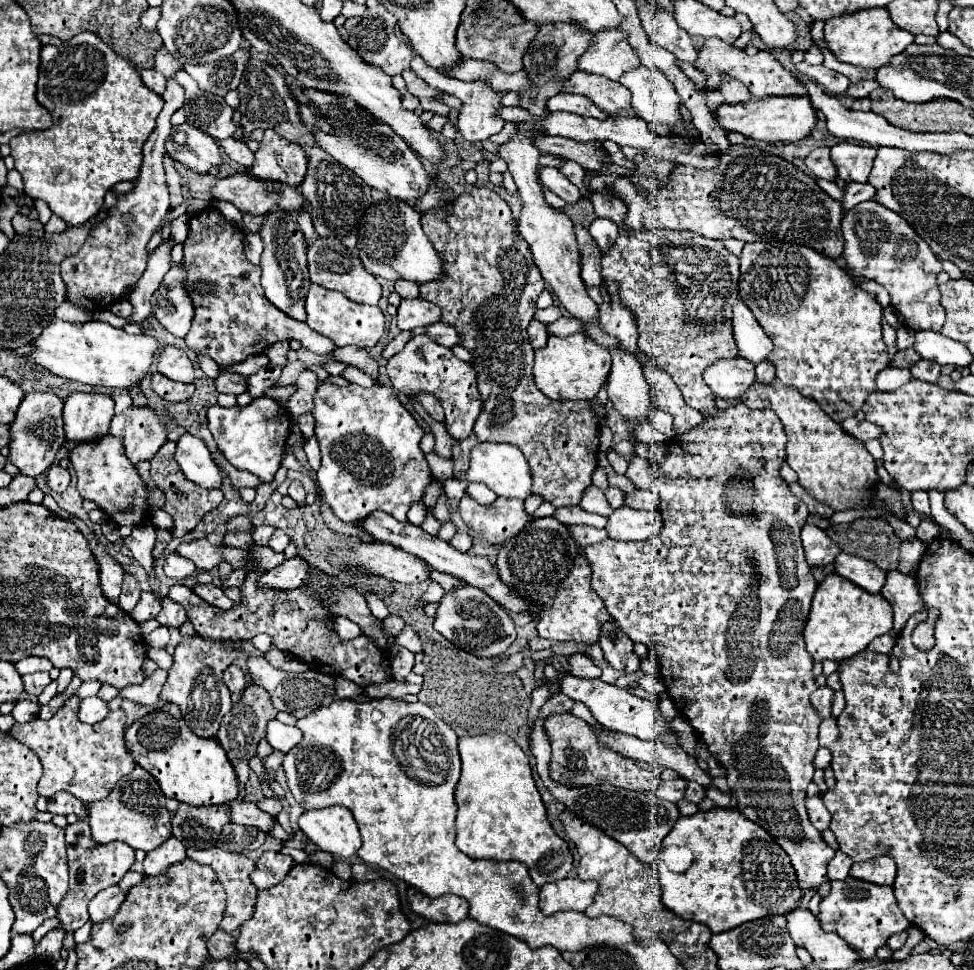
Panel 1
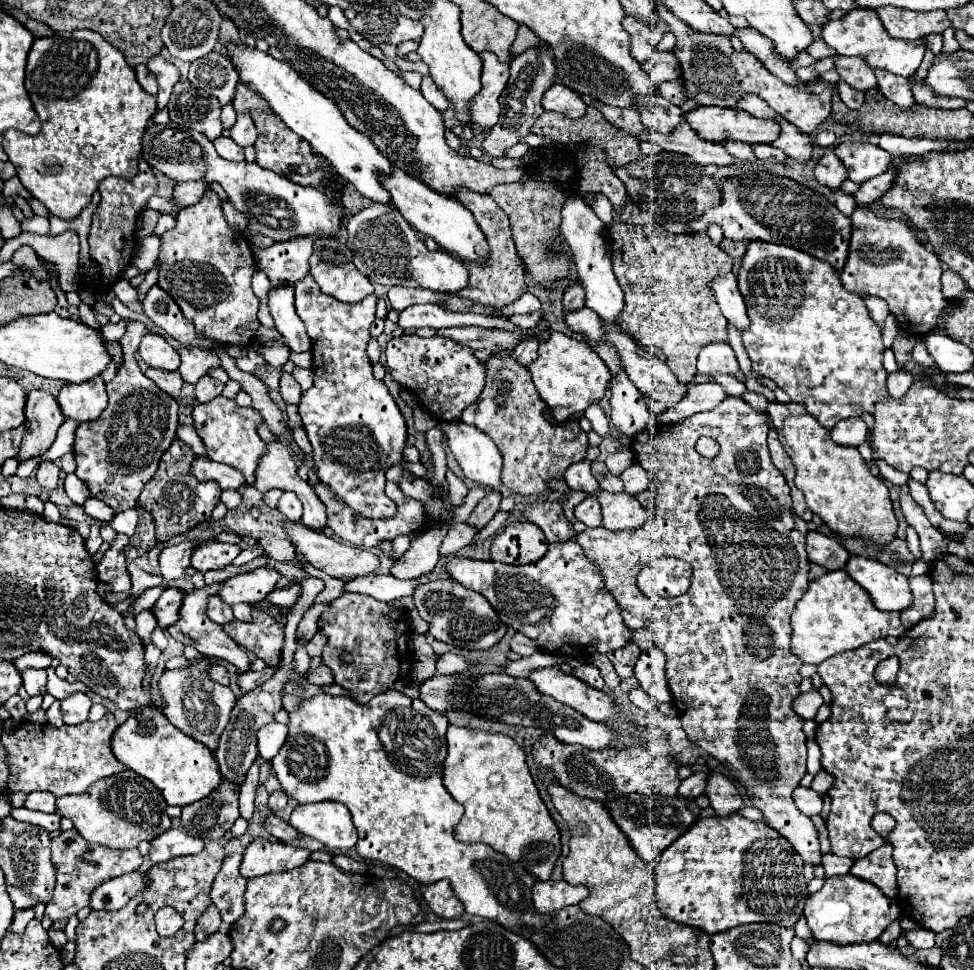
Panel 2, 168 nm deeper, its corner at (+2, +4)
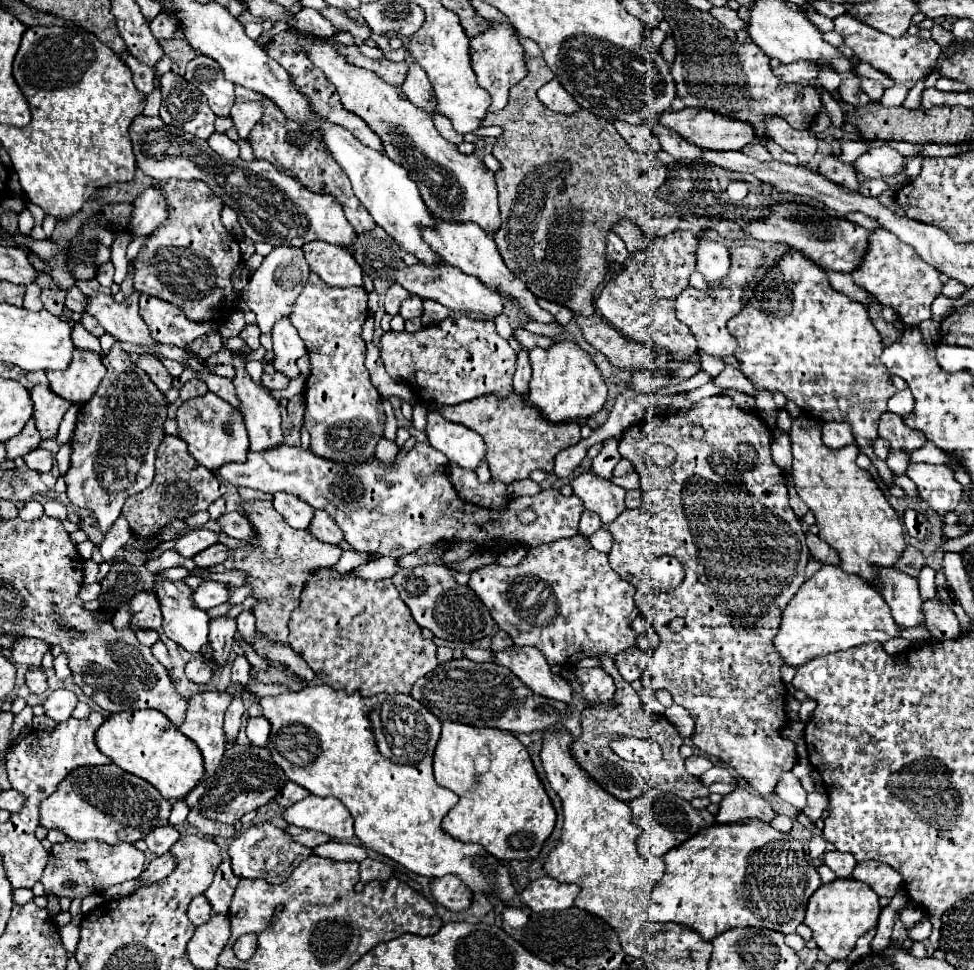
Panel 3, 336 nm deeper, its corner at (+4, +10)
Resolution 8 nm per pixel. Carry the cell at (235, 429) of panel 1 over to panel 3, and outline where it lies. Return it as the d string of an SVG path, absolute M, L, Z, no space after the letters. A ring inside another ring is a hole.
M208 392L204 396L198 396L194 400L182 402L178 412L176 412L176 422L178 422L178 438L182 438L188 446L190 456L200 464L206 466L210 472L218 470L222 464L228 462L244 462L246 452L248 452L248 434L244 426L244 418L240 410L218 398L216 394ZM230 424L232 434L228 434L222 426Z

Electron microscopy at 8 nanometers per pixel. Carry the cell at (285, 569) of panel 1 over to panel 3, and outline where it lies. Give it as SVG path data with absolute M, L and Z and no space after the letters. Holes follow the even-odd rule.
M202 582L202 586L198 586L192 594L194 606L202 610L214 608L226 600L228 600L228 590L224 584L218 584L218 582Z

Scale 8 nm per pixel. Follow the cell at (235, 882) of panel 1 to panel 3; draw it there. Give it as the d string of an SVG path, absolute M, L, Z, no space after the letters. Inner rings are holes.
M222 862L214 874L214 882L210 884L210 888L204 892L204 896L210 900L212 910L216 914L226 914L230 908L230 900L232 894L236 890L236 884L240 882L240 878L236 878L232 874L230 862Z

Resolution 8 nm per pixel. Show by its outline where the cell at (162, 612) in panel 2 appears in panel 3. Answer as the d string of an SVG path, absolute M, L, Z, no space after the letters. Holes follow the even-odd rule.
M140 592L128 602L128 610L132 614L130 628L136 630L160 630L162 614L160 604L152 592Z

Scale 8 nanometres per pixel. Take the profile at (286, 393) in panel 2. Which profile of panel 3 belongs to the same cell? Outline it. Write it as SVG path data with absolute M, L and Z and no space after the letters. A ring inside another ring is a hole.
M280 372L262 374L262 386L268 388L268 390L284 390L288 386L288 378Z

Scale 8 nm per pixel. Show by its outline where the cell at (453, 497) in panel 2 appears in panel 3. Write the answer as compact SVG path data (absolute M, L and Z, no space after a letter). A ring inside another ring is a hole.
M450 464L448 466L448 476L450 476L450 482L454 484L454 488L458 490L460 498L466 500L466 502L472 502L472 504L478 504L478 506L484 506L484 508L506 508L508 504L508 492L506 492L506 484L502 482L478 482L476 478L476 472L470 472L470 470L462 470L460 466L454 466Z

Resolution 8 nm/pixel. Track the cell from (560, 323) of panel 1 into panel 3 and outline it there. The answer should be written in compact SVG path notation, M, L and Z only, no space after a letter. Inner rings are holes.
M410 296L410 298L406 298L406 300L402 302L402 306L400 306L400 316L402 316L404 320L422 316L422 300L420 300L418 296Z

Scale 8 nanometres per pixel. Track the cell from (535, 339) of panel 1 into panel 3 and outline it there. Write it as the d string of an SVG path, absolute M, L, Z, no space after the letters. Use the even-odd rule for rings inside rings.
M520 350L518 362L516 362L516 374L514 374L514 392L522 398L526 398L526 394L528 394L530 374L532 374L532 368L530 368L530 360L528 360L528 352Z

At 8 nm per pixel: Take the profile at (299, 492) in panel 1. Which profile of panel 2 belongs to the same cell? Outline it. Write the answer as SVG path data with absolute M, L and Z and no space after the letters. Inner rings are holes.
M284 492L282 494L282 498L278 502L278 510L290 520L300 520L302 518L302 504L300 504L300 500L294 492Z

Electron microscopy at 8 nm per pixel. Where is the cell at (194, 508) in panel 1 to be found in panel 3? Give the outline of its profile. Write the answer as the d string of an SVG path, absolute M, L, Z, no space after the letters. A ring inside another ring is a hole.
M178 436L162 438L158 446L158 458L156 458L156 476L150 488L146 488L140 494L134 494L132 498L126 498L122 506L122 516L128 520L128 526L132 534L138 534L142 538L156 536L170 520L174 518L188 518L194 512L206 510L216 498L220 498L226 492L224 484L218 482L218 478L194 462L194 458L188 454L186 444Z

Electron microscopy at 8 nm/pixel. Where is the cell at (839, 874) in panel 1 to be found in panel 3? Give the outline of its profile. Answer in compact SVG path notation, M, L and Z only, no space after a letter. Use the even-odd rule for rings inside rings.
M826 852L822 856L822 862L838 876L838 878L848 878L856 866L856 860L852 854L846 854L846 852Z

